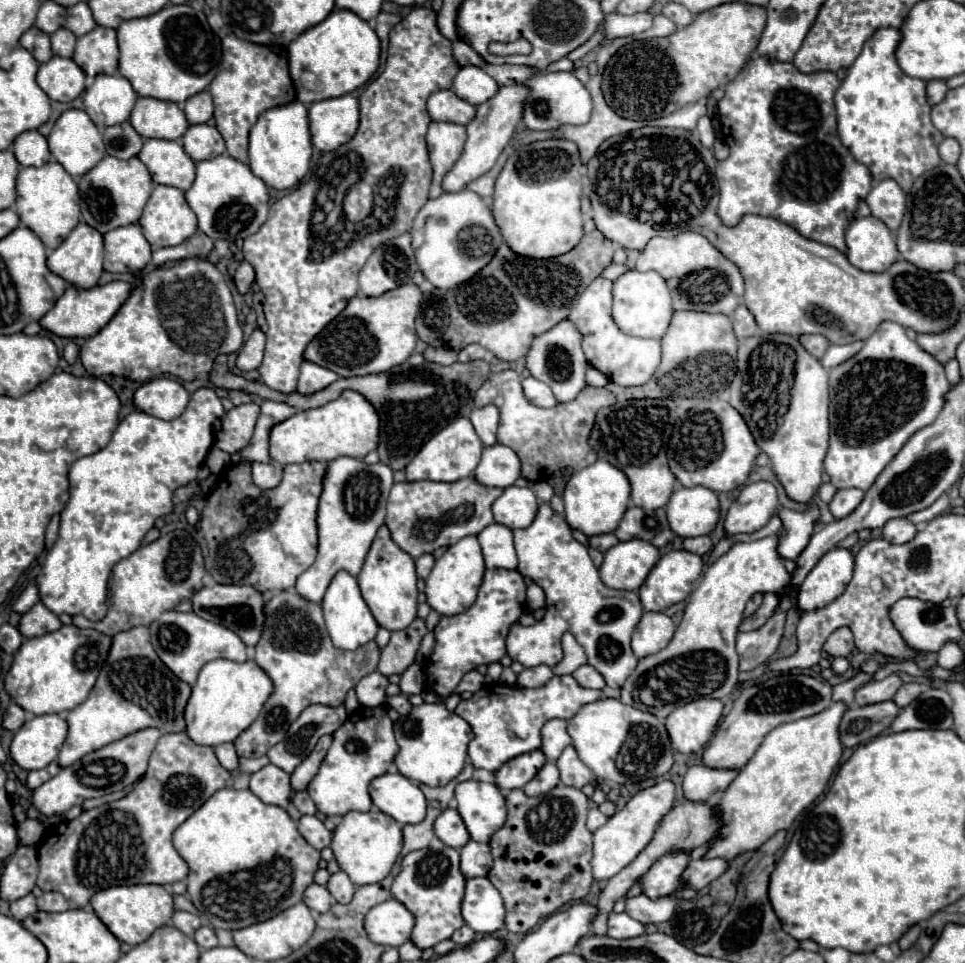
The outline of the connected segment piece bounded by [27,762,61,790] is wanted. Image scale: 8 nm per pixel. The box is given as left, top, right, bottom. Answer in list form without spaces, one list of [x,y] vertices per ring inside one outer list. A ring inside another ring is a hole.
[[[51,762],[47,768],[41,768],[41,770],[33,770],[33,772],[29,772],[29,774],[27,774],[27,788],[29,788],[29,790],[39,788],[43,782],[47,782],[49,778],[53,778],[59,770],[61,770],[61,768],[59,768],[55,762]]]

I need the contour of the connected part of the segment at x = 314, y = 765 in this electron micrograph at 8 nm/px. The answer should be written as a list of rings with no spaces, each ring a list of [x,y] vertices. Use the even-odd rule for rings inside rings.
[[[323,736],[323,738],[317,742],[315,750],[293,770],[293,774],[291,774],[291,786],[293,786],[293,790],[307,790],[309,782],[315,778],[315,774],[317,774],[317,770],[319,770],[321,760],[323,760],[325,754],[327,754],[329,744],[331,744],[331,736]]]

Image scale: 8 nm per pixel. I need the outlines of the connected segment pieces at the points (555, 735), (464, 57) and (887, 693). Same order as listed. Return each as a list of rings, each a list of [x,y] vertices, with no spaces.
[[[547,720],[545,726],[541,728],[541,750],[547,756],[549,762],[555,762],[563,748],[571,744],[571,738],[567,734],[567,722],[565,720]]]
[[[455,40],[453,42],[453,56],[457,60],[457,64],[463,68],[463,66],[477,66],[477,68],[485,68],[485,60],[469,46],[465,44],[463,40]]]
[[[891,674],[883,680],[871,680],[867,684],[863,684],[861,688],[857,688],[855,692],[855,704],[857,706],[869,706],[869,704],[879,704],[885,700],[893,698],[893,692],[897,692],[897,688],[901,686],[901,678],[897,674]]]

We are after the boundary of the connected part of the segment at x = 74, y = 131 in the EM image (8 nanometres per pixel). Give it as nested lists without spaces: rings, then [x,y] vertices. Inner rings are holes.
[[[65,110],[59,120],[55,122],[51,134],[49,134],[49,150],[55,156],[55,160],[71,174],[71,176],[83,176],[85,172],[89,172],[89,168],[93,168],[103,156],[105,156],[105,146],[103,146],[103,138],[101,132],[97,130],[97,126],[89,120],[85,110]]]

